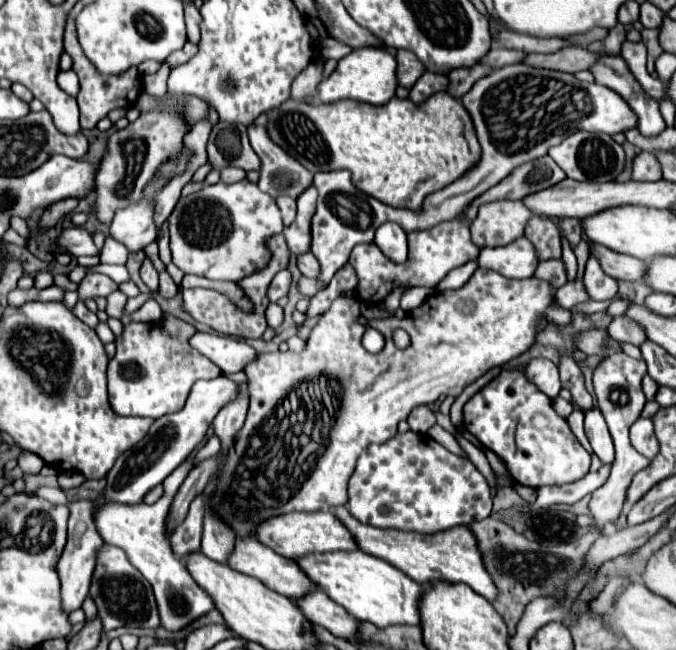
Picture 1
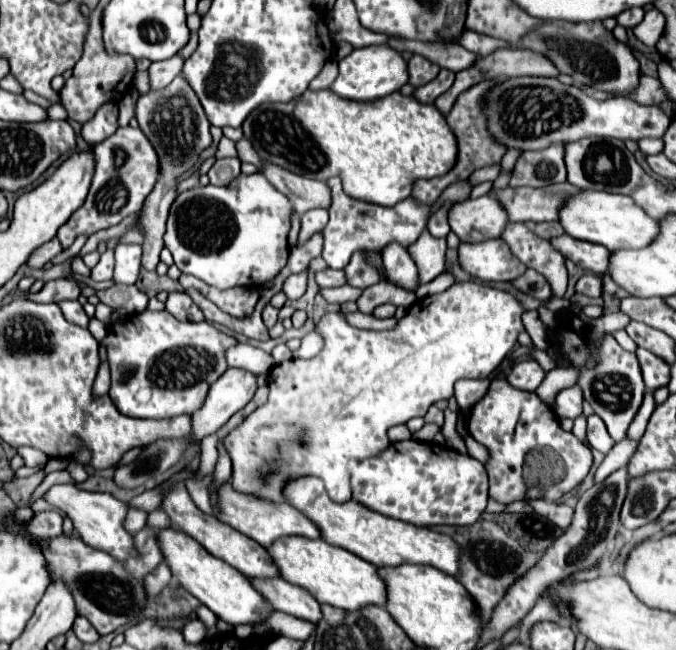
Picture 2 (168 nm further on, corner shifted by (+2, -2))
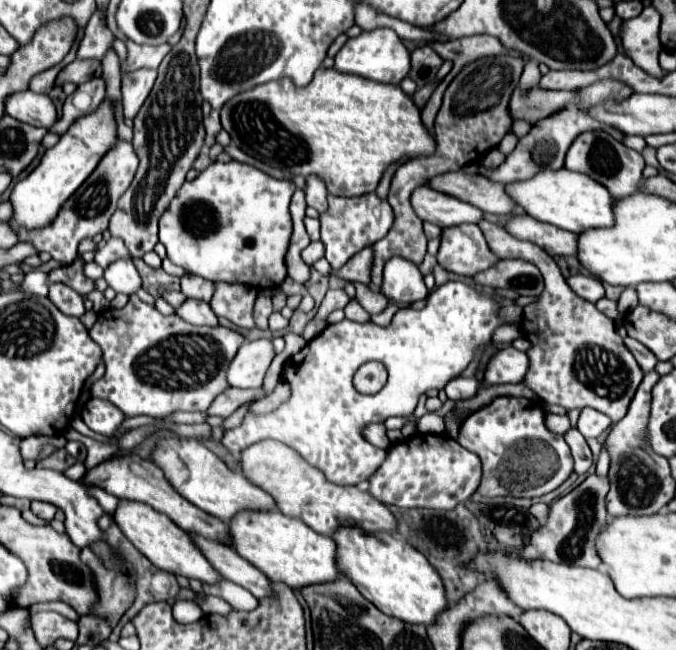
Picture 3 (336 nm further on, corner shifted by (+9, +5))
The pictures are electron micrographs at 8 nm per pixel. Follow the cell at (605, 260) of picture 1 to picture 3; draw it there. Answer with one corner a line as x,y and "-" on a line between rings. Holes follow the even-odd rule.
514,215
512,219
506,221
504,229
508,229
508,233
512,233
512,237
516,237
516,239
536,243
550,257
556,257
556,255
572,255
574,257
576,255
576,241
578,241
576,233
564,231
550,223
536,221
528,215

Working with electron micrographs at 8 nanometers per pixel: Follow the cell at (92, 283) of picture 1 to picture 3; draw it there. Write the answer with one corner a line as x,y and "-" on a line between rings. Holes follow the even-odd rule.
110,237
110,239
106,241
106,245
96,253
96,259
94,259
94,261
96,261
100,267
104,267
104,269
106,269
112,261
118,261
120,257
128,257
128,259
132,259
122,239

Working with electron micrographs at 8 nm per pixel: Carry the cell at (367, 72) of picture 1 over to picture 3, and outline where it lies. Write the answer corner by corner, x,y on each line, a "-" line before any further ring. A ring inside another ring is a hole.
374,29
372,33
360,33
354,39
348,39
346,45
338,51
336,55
336,65
334,69
342,73
352,73
360,75
378,83
392,83
398,85
410,71
410,51
406,45
392,33
392,29

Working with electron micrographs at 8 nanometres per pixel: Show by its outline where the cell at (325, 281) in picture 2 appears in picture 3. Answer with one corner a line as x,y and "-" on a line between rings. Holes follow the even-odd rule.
366,247
360,253
356,253
340,271
334,271
334,275
344,277
346,281
360,281
364,285
370,285
370,271
372,271
372,249

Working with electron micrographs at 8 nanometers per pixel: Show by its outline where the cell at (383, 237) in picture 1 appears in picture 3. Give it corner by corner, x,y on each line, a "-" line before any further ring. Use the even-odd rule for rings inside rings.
392,257
386,263
380,293
388,301
398,305
412,305
428,297
428,289
424,285
420,269
402,257

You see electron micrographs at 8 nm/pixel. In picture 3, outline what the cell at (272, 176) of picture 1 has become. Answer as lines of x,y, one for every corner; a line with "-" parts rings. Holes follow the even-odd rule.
308,177
304,193
306,193
306,203
314,207
318,213
324,213
324,209
328,209
328,191
318,177

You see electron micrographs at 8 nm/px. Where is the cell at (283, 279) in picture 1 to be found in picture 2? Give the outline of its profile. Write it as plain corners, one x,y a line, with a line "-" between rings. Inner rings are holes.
307,270
305,272
299,272
299,274
291,274
285,284
283,284
283,294
289,298
289,300
295,300
295,298
301,298
303,292
307,288

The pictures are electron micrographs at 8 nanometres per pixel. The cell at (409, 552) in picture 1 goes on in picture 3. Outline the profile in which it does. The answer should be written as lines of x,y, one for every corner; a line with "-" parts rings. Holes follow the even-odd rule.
260,441
244,449
238,461
246,479
274,497
278,511
304,521
308,527
322,535
332,535
342,525
356,525
366,533
396,531
394,515
368,491
356,485
332,485
332,481
328,481
320,469
308,465
308,461
304,461
292,447
280,441

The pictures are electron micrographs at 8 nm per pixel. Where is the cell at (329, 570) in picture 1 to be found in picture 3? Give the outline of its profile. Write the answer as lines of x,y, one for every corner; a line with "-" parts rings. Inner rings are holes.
244,509
244,513
232,517
228,529
232,529
232,541
236,541
236,553
256,565
270,581
282,581
292,589
300,589
342,577
336,569
336,543
328,535
316,533
300,519
282,515
278,509
268,509
268,513

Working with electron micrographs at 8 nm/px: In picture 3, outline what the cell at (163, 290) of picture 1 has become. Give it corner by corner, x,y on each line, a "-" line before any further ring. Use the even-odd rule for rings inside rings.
188,299
182,307
176,309
176,315
180,315
184,321
192,325
210,325
210,327
218,325
218,317
212,313
210,305
196,299

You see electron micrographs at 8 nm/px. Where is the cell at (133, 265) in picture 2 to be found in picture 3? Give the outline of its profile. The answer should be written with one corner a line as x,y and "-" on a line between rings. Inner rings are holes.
118,259
112,265
108,265
104,279
116,293
124,293
128,297
142,287
142,279
130,259

